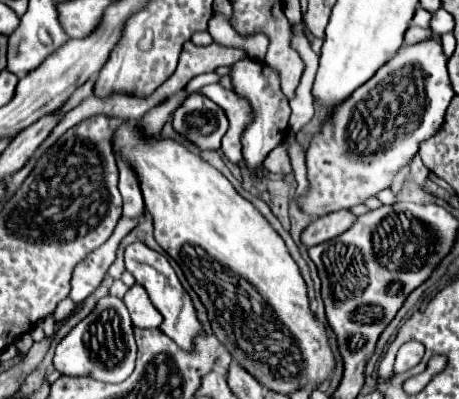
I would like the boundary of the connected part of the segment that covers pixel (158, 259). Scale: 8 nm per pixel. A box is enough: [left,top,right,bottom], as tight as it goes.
[125,242,203,350]

